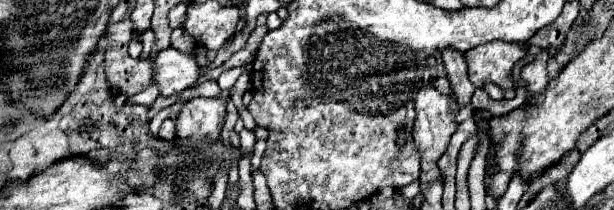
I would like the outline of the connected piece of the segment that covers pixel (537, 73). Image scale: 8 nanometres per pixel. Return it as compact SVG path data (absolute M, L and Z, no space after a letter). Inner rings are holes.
M543 50L537 56L537 60L533 60L527 66L523 66L523 70L521 70L521 76L519 78L527 82L527 88L525 88L529 92L527 100L531 100L533 94L539 94L547 86L547 82L549 82L547 70L545 70L547 68L547 58L549 58L549 54L547 54L547 50Z

